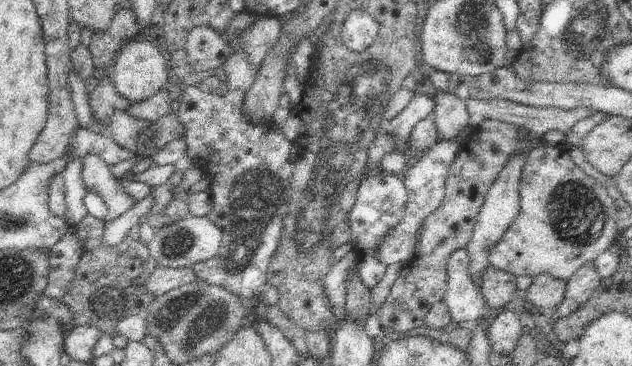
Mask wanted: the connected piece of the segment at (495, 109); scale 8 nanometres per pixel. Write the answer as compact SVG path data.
M466 99L465 101L469 116L469 126L477 128L481 126L485 120L497 119L504 123L514 124L516 127L524 126L526 130L530 130L532 134L539 138L552 130L560 130L560 132L566 134L578 121L594 114L592 108L585 107L567 109L564 111L563 109L553 107L546 108L522 105L504 99Z

